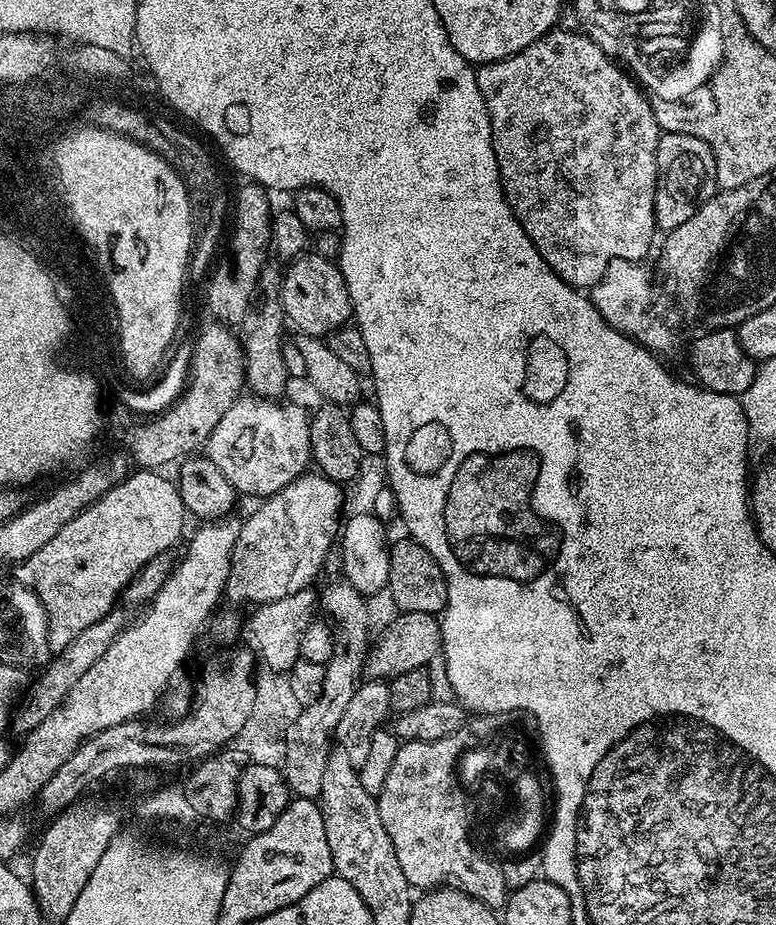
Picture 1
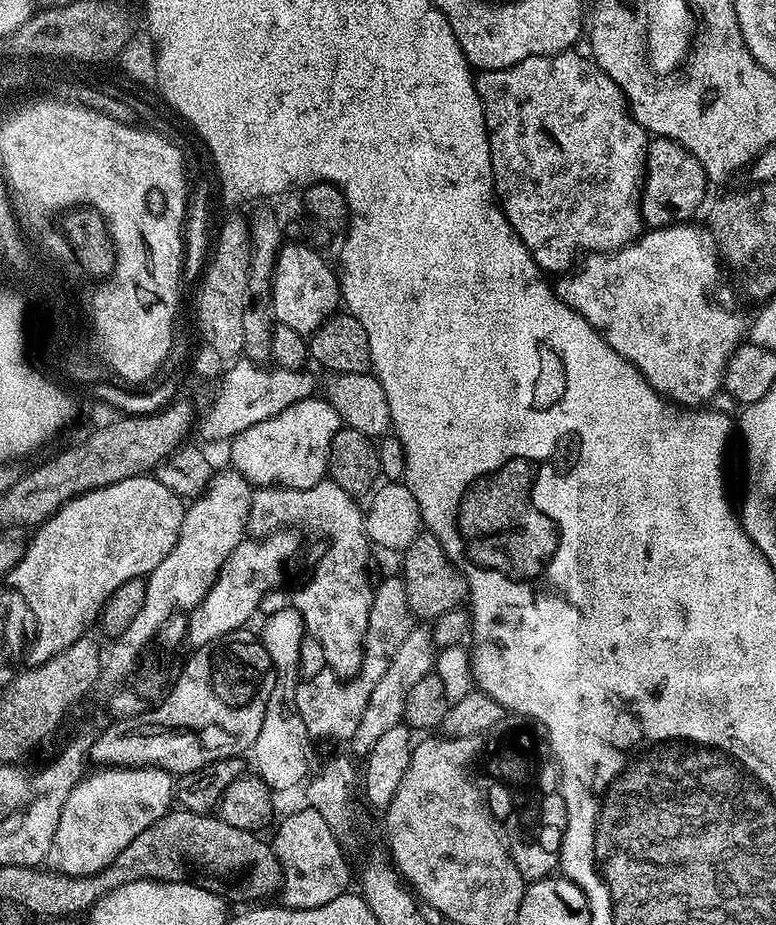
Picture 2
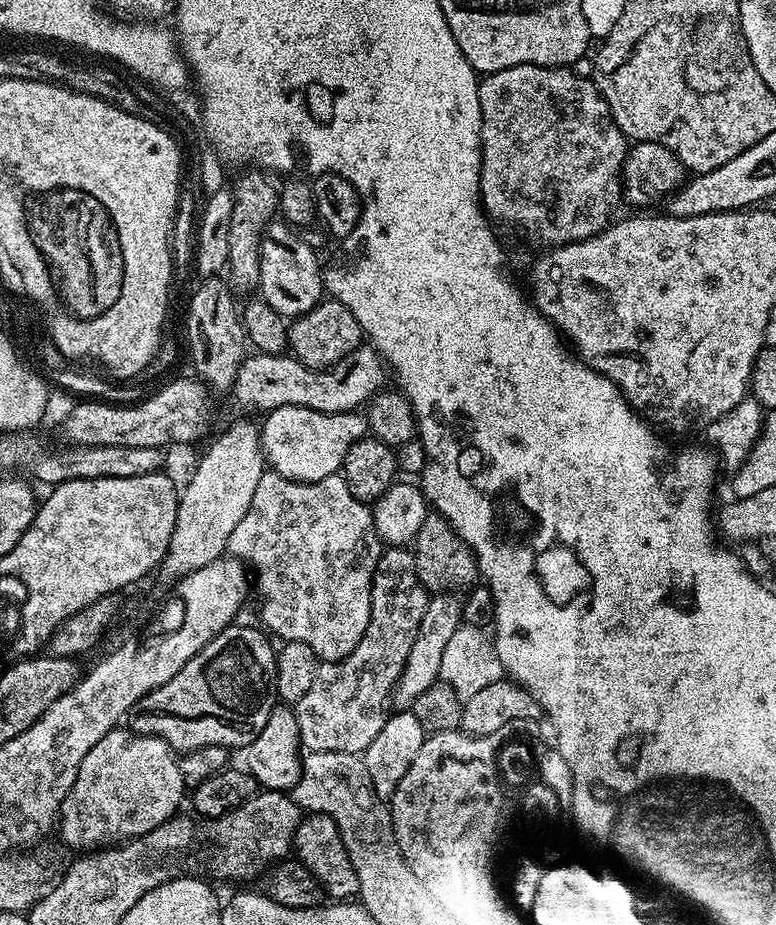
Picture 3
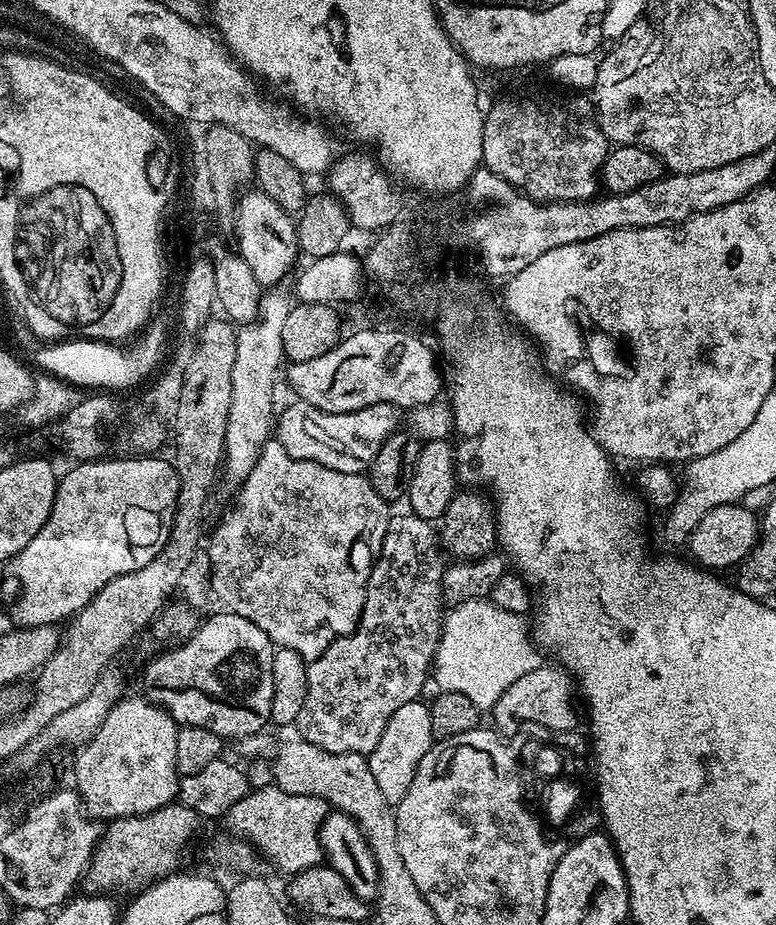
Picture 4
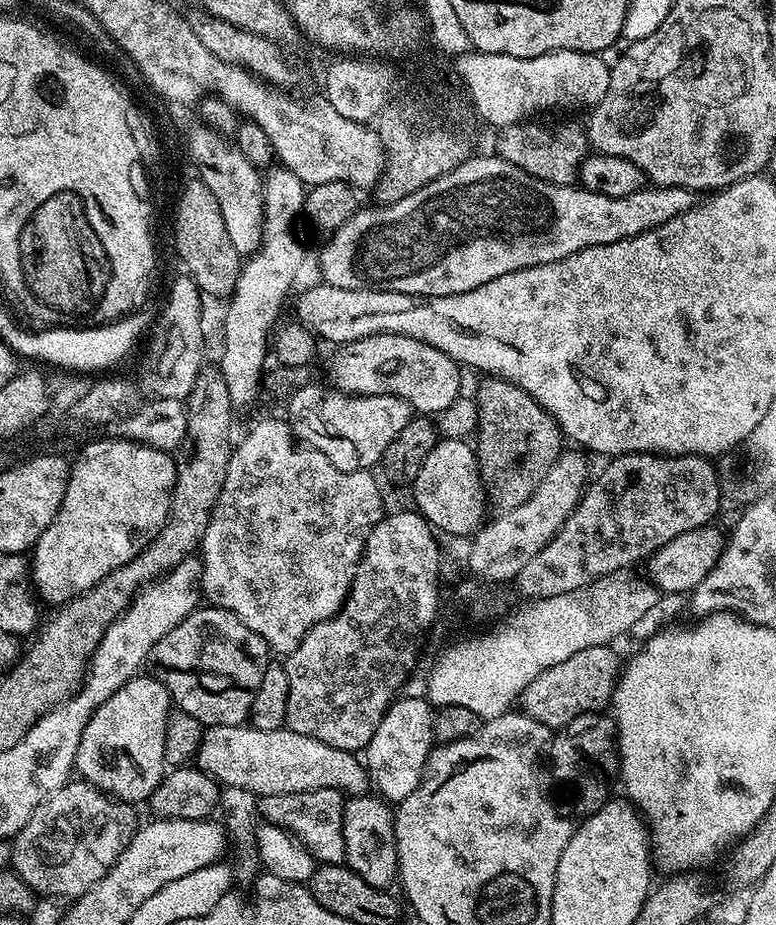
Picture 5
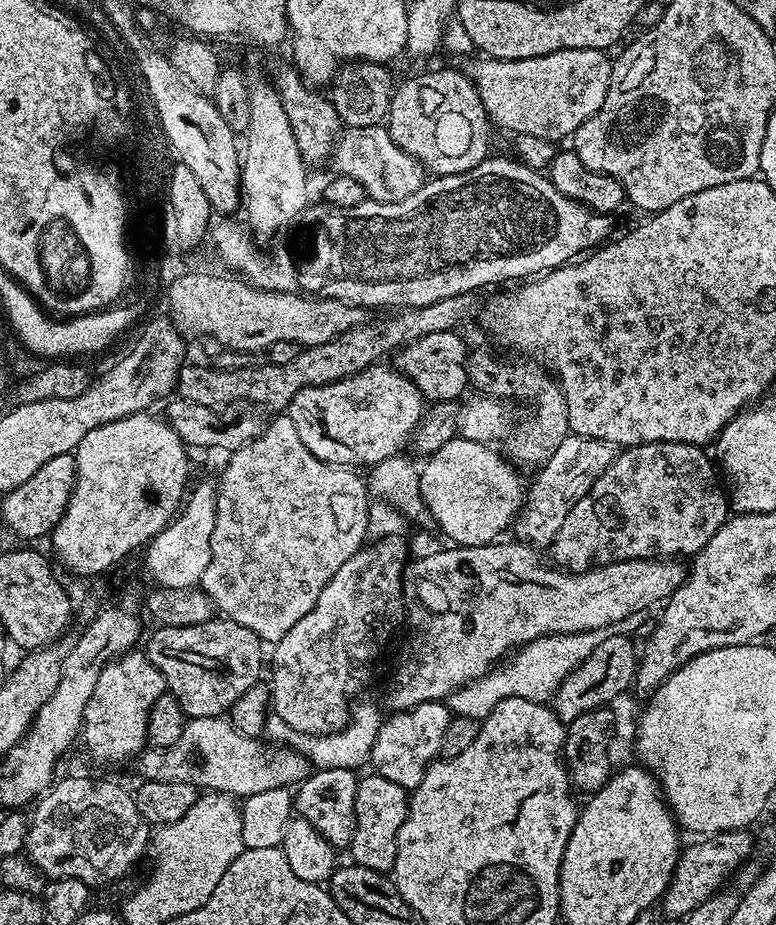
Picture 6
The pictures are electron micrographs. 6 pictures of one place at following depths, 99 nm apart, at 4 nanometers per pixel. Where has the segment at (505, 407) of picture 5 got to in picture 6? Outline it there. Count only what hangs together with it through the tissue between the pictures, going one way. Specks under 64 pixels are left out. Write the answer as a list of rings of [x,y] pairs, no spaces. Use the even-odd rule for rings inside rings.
[[[480,348],[469,351],[467,359],[468,384],[477,393],[490,396],[503,402],[521,400],[524,404],[532,404],[532,413],[524,421],[517,423],[508,433],[502,444],[505,457],[517,469],[532,468],[538,470],[562,446],[562,442],[570,433],[568,430],[568,411],[566,398],[562,394],[559,383],[550,375],[545,365],[532,358],[512,358],[503,360],[492,352]]]

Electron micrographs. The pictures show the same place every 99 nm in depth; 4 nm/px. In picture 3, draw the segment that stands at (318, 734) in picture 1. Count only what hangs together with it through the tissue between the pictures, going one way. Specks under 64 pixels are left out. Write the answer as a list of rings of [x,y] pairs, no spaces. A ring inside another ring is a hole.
[[[271,470],[264,471],[262,478],[258,482],[258,487],[254,490],[254,502],[250,502],[250,510],[246,510],[246,518],[242,518],[242,522],[238,522],[238,526],[234,526],[234,534],[230,534],[227,551],[235,559],[250,566],[250,568],[252,564],[254,592],[264,596],[264,605],[260,608],[261,622],[259,621],[259,623],[273,637],[281,636],[279,639],[284,642],[290,640],[306,642],[306,646],[310,646],[310,650],[314,650],[316,657],[324,662],[346,658],[354,650],[354,646],[358,646],[358,642],[362,642],[362,638],[366,634],[366,626],[370,622],[372,579],[380,561],[382,541],[375,530],[375,526],[372,524],[372,508],[365,501],[354,498],[354,494],[347,482],[344,481],[343,475],[327,476],[318,482],[304,482],[302,480],[291,480]]]

